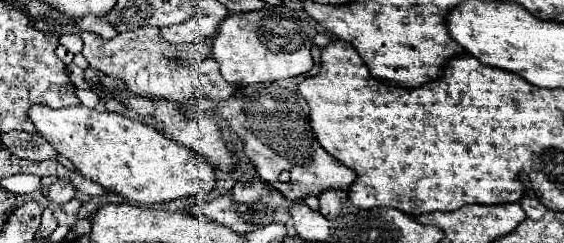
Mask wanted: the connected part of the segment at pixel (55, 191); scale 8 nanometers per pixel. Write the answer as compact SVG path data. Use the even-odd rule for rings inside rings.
M58 180L58 182L54 182L54 184L48 188L48 192L44 194L44 198L46 198L48 202L52 202L54 206L58 206L58 204L64 204L64 202L70 202L72 198L76 198L76 190L74 190L74 186L72 186L70 182Z

